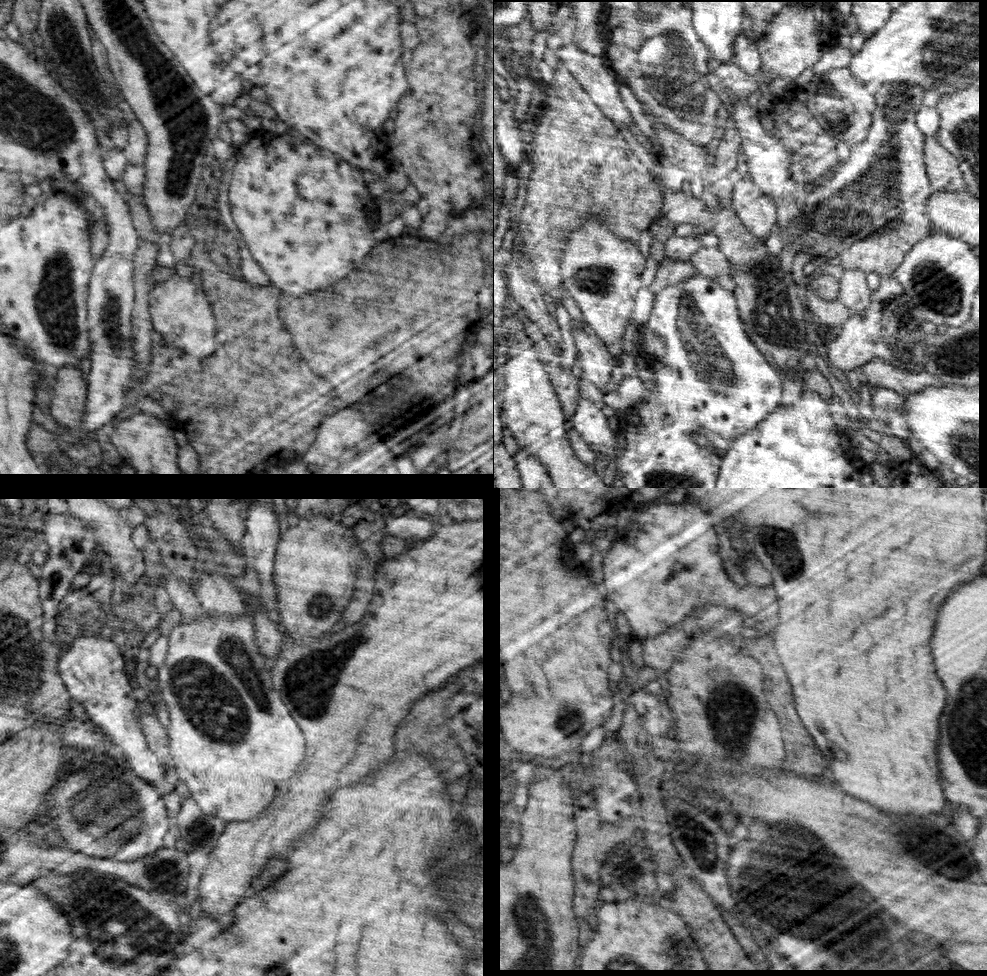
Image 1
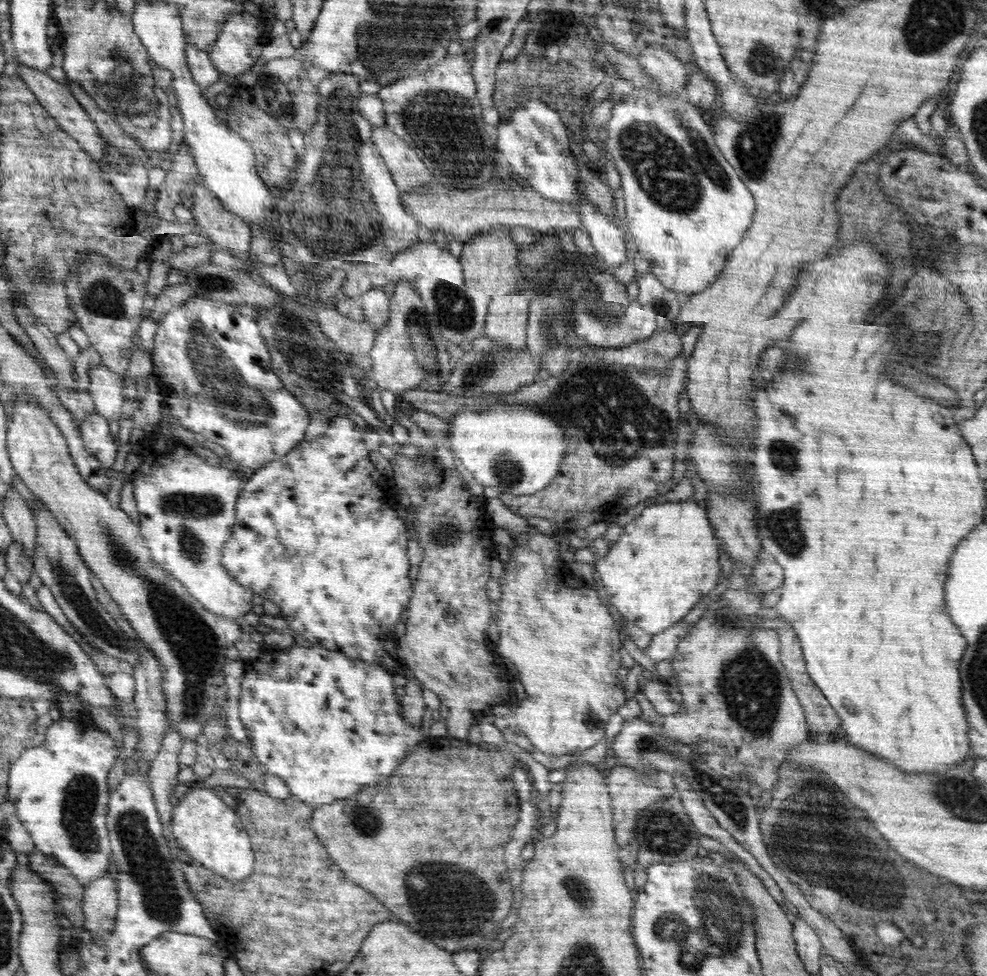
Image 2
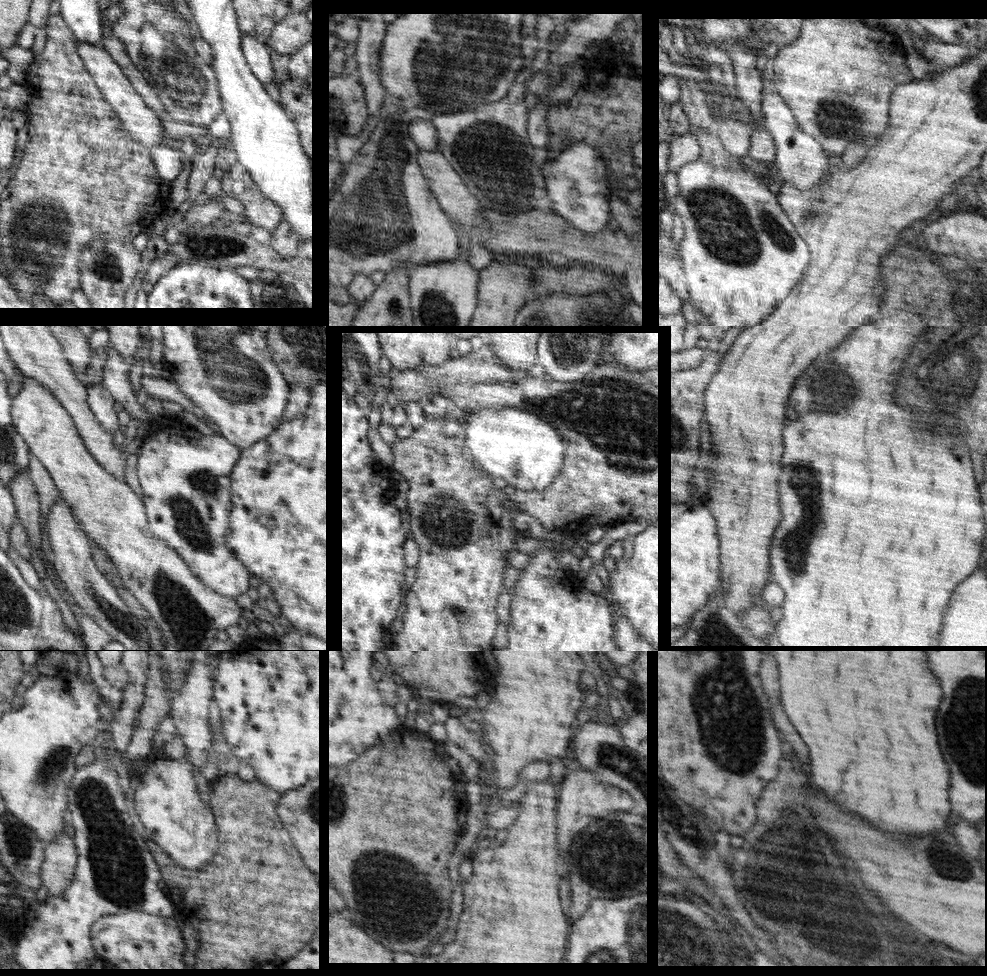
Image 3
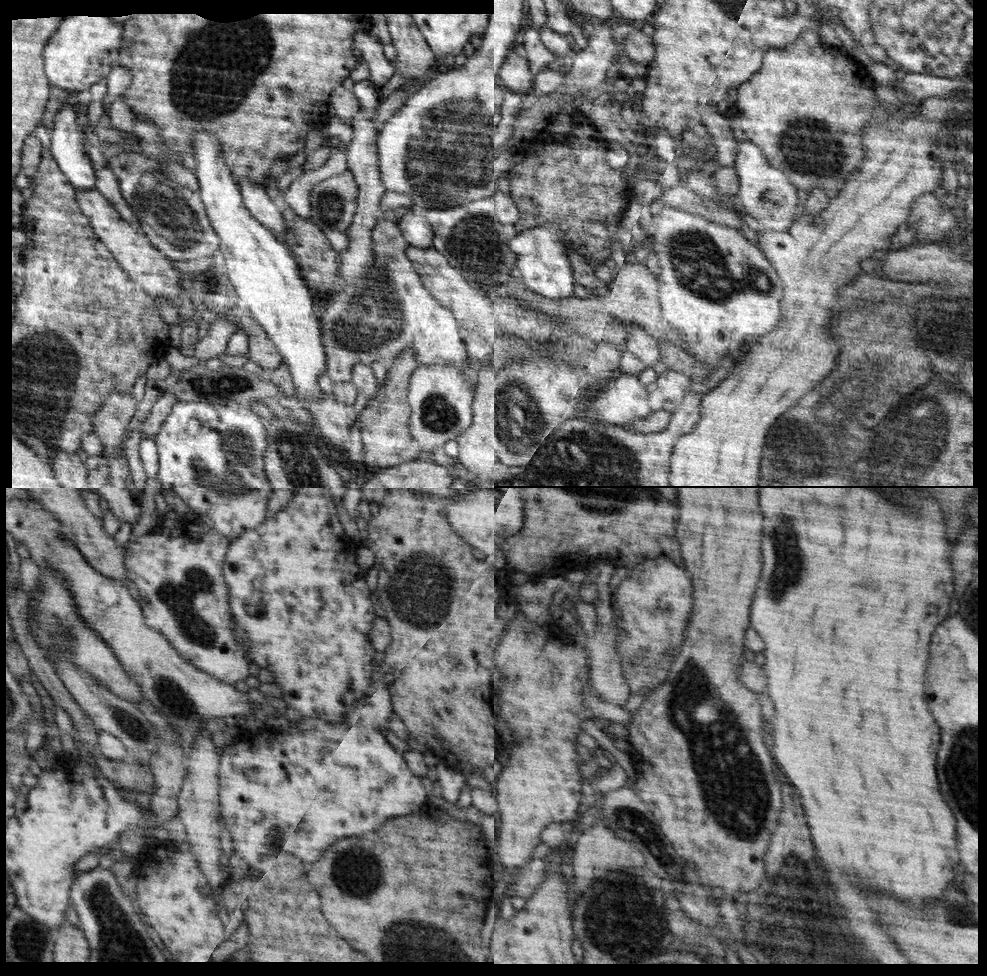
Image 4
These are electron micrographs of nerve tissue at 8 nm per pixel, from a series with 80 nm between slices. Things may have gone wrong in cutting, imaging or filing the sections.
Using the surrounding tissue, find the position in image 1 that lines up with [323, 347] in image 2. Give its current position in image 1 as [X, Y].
[800, 318]

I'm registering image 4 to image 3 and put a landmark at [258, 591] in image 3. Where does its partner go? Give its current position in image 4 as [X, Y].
[252, 680]

